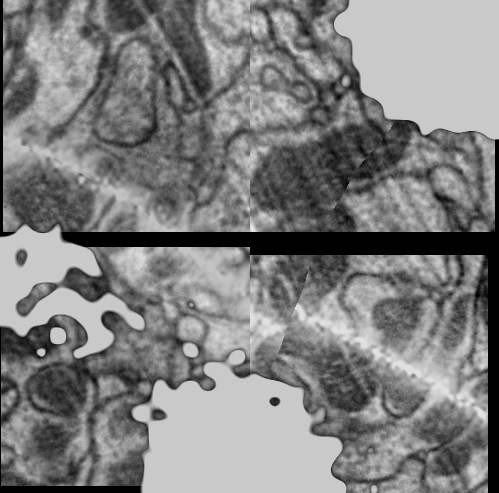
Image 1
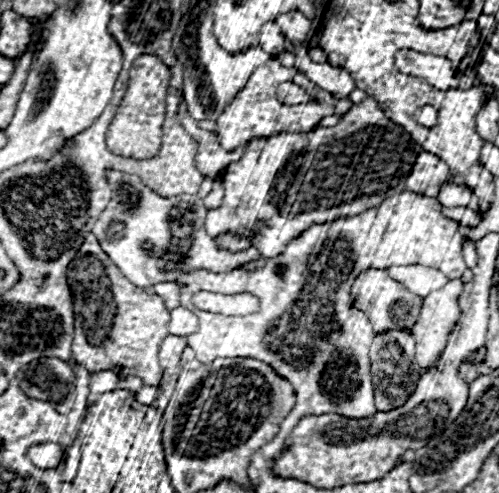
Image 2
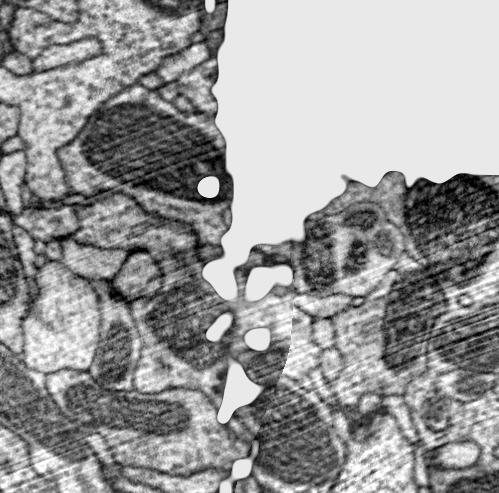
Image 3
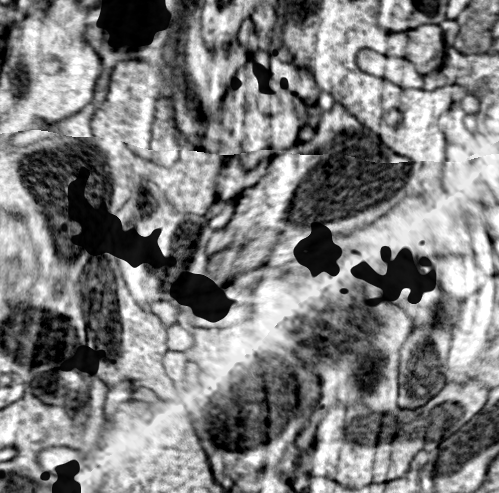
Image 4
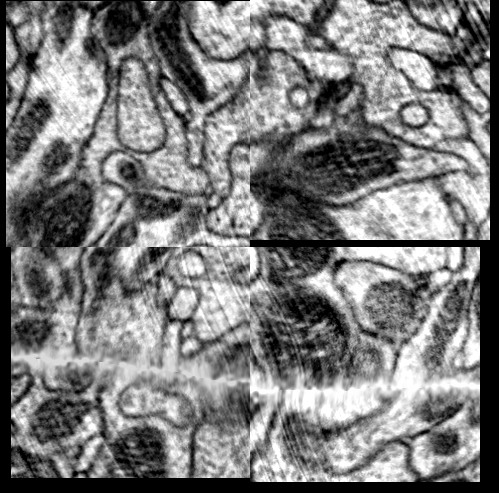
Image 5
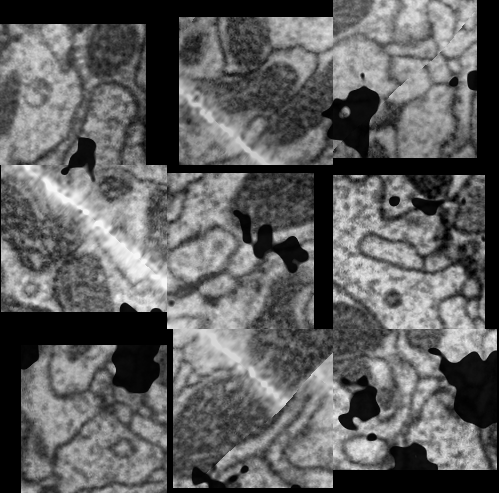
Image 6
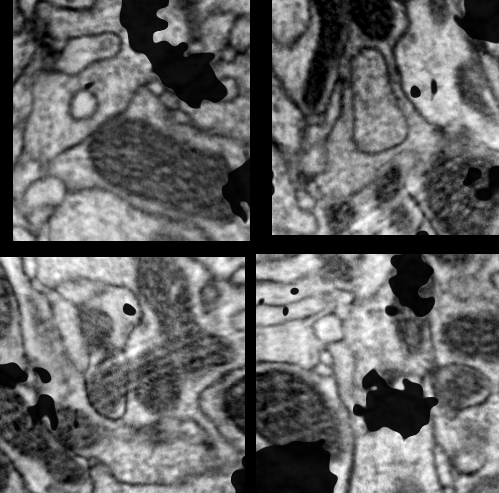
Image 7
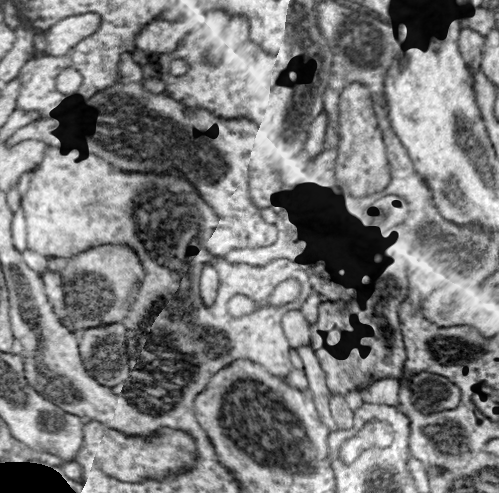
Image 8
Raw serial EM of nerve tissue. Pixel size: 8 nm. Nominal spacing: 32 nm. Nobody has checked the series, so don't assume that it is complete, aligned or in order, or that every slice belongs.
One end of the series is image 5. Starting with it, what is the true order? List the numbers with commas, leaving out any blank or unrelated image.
5, 8, 1, 7, 2, 4, 6, 3

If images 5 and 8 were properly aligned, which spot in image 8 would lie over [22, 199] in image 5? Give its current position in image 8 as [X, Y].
[489, 238]

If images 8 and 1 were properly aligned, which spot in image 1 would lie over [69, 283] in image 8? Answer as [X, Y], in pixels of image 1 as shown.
[412, 307]

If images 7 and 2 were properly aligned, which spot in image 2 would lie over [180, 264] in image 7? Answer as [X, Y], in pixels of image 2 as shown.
[309, 240]

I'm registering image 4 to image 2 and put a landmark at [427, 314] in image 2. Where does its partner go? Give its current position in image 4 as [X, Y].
[469, 319]

